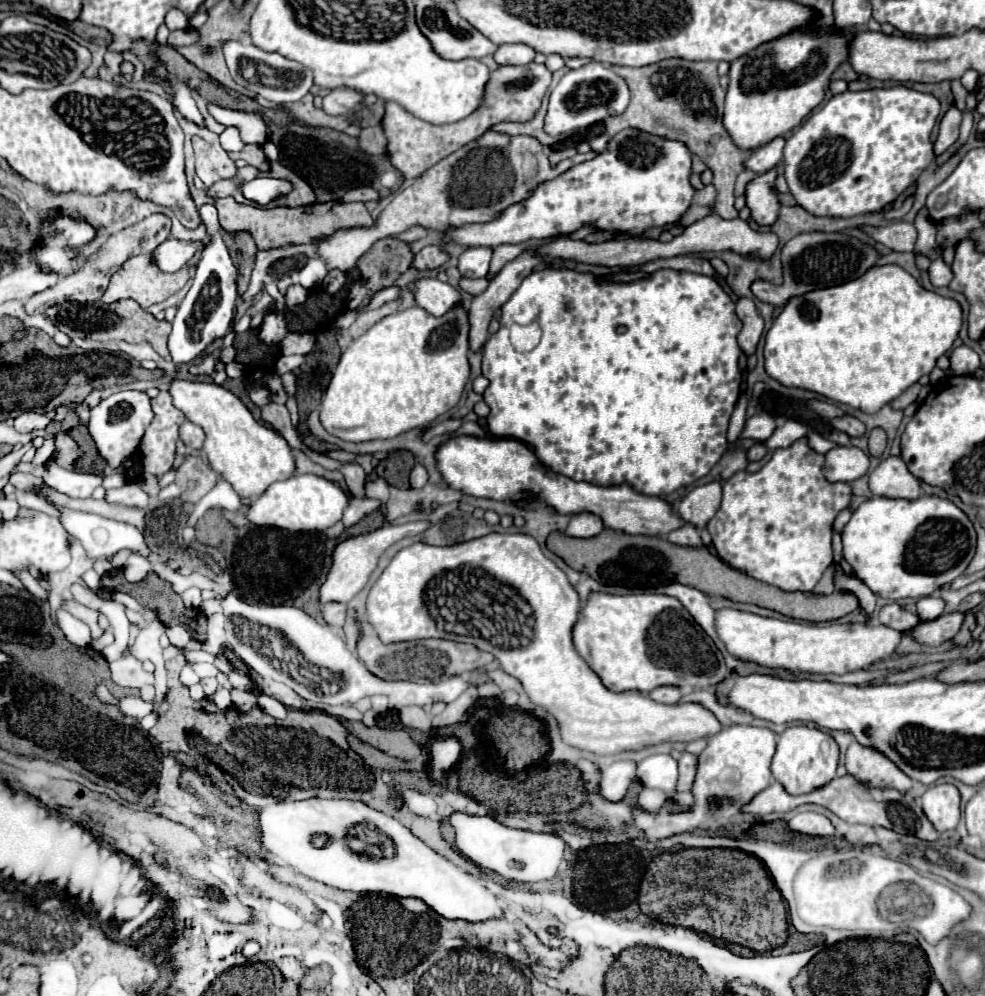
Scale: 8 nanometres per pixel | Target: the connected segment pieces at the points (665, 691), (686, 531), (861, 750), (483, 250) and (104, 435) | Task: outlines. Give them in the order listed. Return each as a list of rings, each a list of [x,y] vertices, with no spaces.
[[[657,687],[649,693],[649,697],[653,701],[659,701],[659,703],[665,703],[665,705],[675,705],[679,703],[681,699],[681,689],[679,687]]]
[[[685,523],[679,529],[667,533],[665,539],[671,541],[671,543],[675,543],[675,545],[685,545],[685,547],[699,547],[699,545],[703,545],[697,527],[691,525],[691,523]]]
[[[853,741],[845,755],[847,771],[865,785],[875,787],[895,787],[899,791],[911,789],[911,777],[907,777],[893,761],[887,761],[883,753],[875,753],[875,749],[859,745]]]
[[[469,247],[459,255],[459,273],[469,279],[485,277],[489,271],[489,261],[491,261],[491,247]]]
[[[121,391],[107,399],[103,399],[95,409],[91,409],[89,419],[89,433],[97,443],[99,455],[111,465],[117,467],[123,457],[129,457],[141,443],[145,427],[151,423],[151,399],[141,391]]]

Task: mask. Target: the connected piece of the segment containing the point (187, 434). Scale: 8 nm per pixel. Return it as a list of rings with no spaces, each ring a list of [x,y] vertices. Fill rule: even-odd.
[[[185,421],[181,427],[179,427],[179,439],[189,447],[189,449],[201,449],[203,447],[203,441],[205,441],[205,433],[203,429],[199,429],[199,425],[191,423],[191,421]]]

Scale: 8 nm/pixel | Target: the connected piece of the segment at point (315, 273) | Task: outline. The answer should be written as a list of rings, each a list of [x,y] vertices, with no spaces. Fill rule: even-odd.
[[[307,259],[307,263],[297,273],[297,283],[305,289],[319,285],[327,275],[327,265],[323,259]]]

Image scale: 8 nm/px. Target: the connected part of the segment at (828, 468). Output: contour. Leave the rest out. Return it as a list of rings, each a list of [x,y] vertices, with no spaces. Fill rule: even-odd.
[[[835,447],[831,451],[825,453],[825,465],[823,465],[823,475],[827,477],[827,481],[837,483],[851,483],[859,477],[863,477],[869,469],[869,457],[853,447]]]

